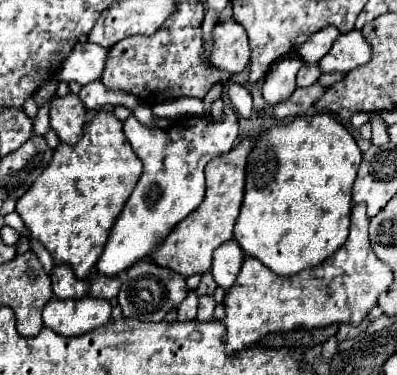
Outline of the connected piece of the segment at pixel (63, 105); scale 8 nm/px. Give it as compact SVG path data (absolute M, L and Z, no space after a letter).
M69 93L67 97L55 97L51 103L49 117L51 129L55 129L55 133L63 143L75 145L83 137L87 109L77 95Z

